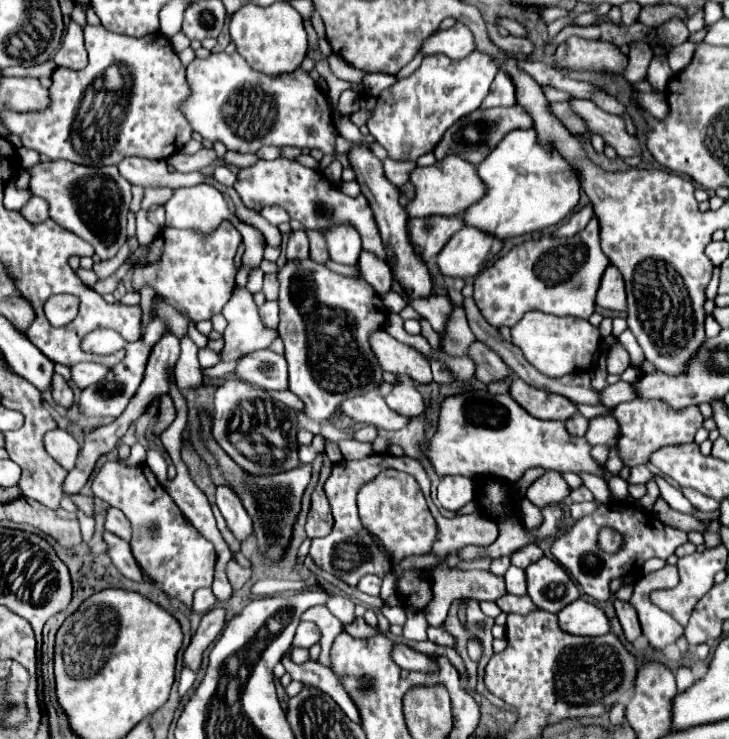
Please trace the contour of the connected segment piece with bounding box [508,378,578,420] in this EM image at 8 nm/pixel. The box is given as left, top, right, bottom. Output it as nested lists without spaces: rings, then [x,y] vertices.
[[[514,378],[508,394],[522,408],[528,408],[528,414],[532,414],[540,420],[568,420],[570,416],[574,416],[578,412],[578,406],[572,400],[568,400],[560,394],[538,390],[520,378]]]

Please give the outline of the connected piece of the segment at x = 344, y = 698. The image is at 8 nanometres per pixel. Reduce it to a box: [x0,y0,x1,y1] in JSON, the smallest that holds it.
[282,654,360,722]

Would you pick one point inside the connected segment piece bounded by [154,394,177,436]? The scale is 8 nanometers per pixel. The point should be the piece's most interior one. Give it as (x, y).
(168, 412)

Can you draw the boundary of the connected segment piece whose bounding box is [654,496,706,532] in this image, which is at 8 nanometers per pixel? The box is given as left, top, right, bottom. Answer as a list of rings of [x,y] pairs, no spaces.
[[[660,496],[660,498],[656,500],[656,504],[654,504],[654,516],[660,518],[664,524],[668,524],[668,526],[672,526],[672,528],[680,528],[680,530],[684,530],[684,532],[690,532],[690,530],[704,532],[704,530],[706,530],[706,526],[702,526],[698,518],[694,518],[694,516],[690,516],[690,514],[682,514],[682,512],[678,512],[678,510],[672,510],[662,496]]]

